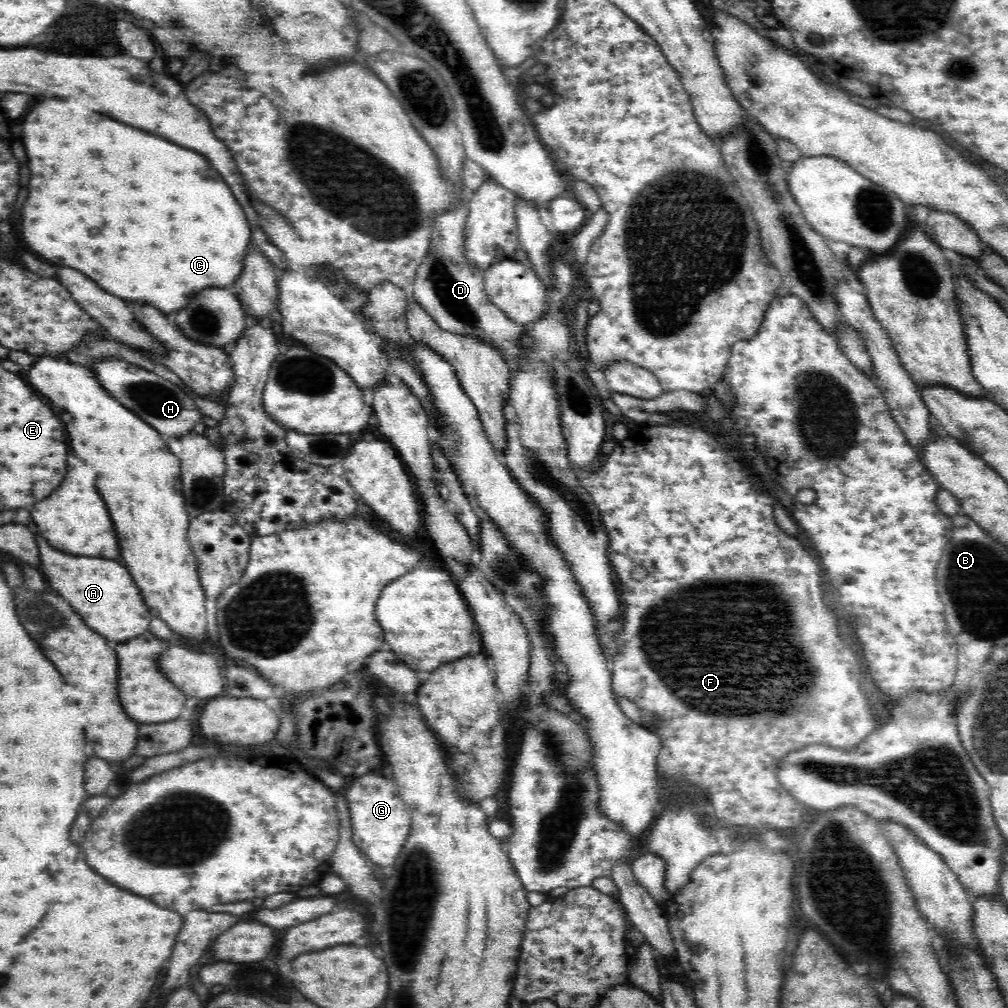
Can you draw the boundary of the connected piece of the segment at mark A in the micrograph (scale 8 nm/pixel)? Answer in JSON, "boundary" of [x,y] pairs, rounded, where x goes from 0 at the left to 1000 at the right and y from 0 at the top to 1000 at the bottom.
{"boundary":[[[36,532],[36,540],[40,544],[42,567],[52,585],[69,597],[91,625],[107,635],[125,637],[129,633],[135,634],[149,623],[151,611],[145,607],[145,599],[141,599],[141,589],[137,583],[133,583],[125,563],[121,563],[117,558],[91,552],[65,552],[63,548],[50,544],[42,532]]]}

